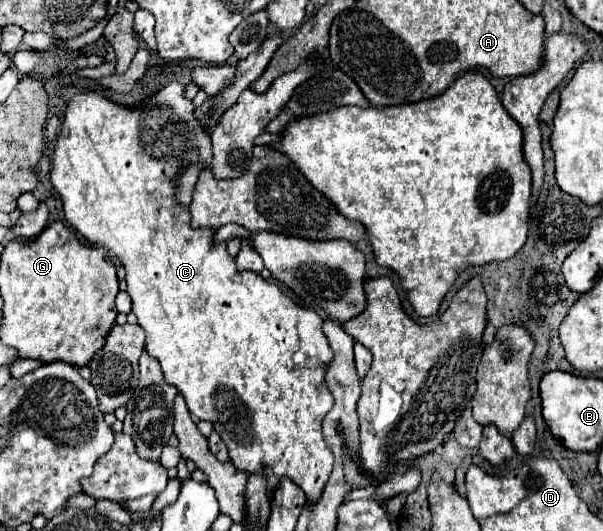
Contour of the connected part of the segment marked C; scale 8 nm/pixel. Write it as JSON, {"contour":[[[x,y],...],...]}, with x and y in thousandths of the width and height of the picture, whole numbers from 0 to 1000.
{"contour":[[[294,153],[274,156],[257,175],[257,202],[250,198],[250,190],[244,190],[244,198],[231,194],[224,202],[207,202],[207,198],[197,198],[191,190],[181,190],[164,171],[128,168],[121,160],[98,164],[95,179],[104,186],[108,209],[104,209],[101,254],[95,258],[91,288],[88,288],[88,318],[85,318],[85,333],[81,333],[85,348],[101,367],[104,401],[108,401],[108,412],[114,416],[114,424],[124,427],[148,458],[158,458],[158,461],[171,458],[181,473],[191,476],[191,484],[211,507],[211,552],[217,556],[221,589],[227,593],[227,608],[240,620],[244,665],[264,680],[277,721],[290,725],[303,740],[313,774],[327,789],[353,793],[353,804],[370,823],[370,831],[376,834],[383,872],[393,883],[403,883],[410,891],[433,887],[443,898],[446,925],[456,921],[456,913],[463,910],[466,898],[479,898],[486,910],[493,910],[506,925],[509,940],[522,944],[529,936],[536,913],[542,910],[549,883],[552,883],[552,857],[542,846],[542,838],[536,831],[536,815],[532,815],[532,793],[536,793],[539,778],[552,766],[552,744],[546,740],[546,733],[536,718],[539,695],[552,672],[552,661],[549,661],[549,653],[546,653],[546,646],[532,623],[536,601],[522,586],[489,574],[456,533],[439,529],[433,518],[426,518],[420,510],[393,510],[390,488],[376,476],[376,461],[357,458],[357,435],[360,431],[347,431],[347,427],[320,431],[317,427],[317,405],[313,405],[310,386],[300,386],[290,375],[290,367],[294,367],[290,333],[294,333],[294,322],[300,322],[300,315],[307,315],[307,307],[333,307],[337,318],[347,315],[353,303],[353,284],[350,284],[350,254],[340,243],[340,228],[333,217],[327,217],[320,190],[307,183],[307,164]]]}

